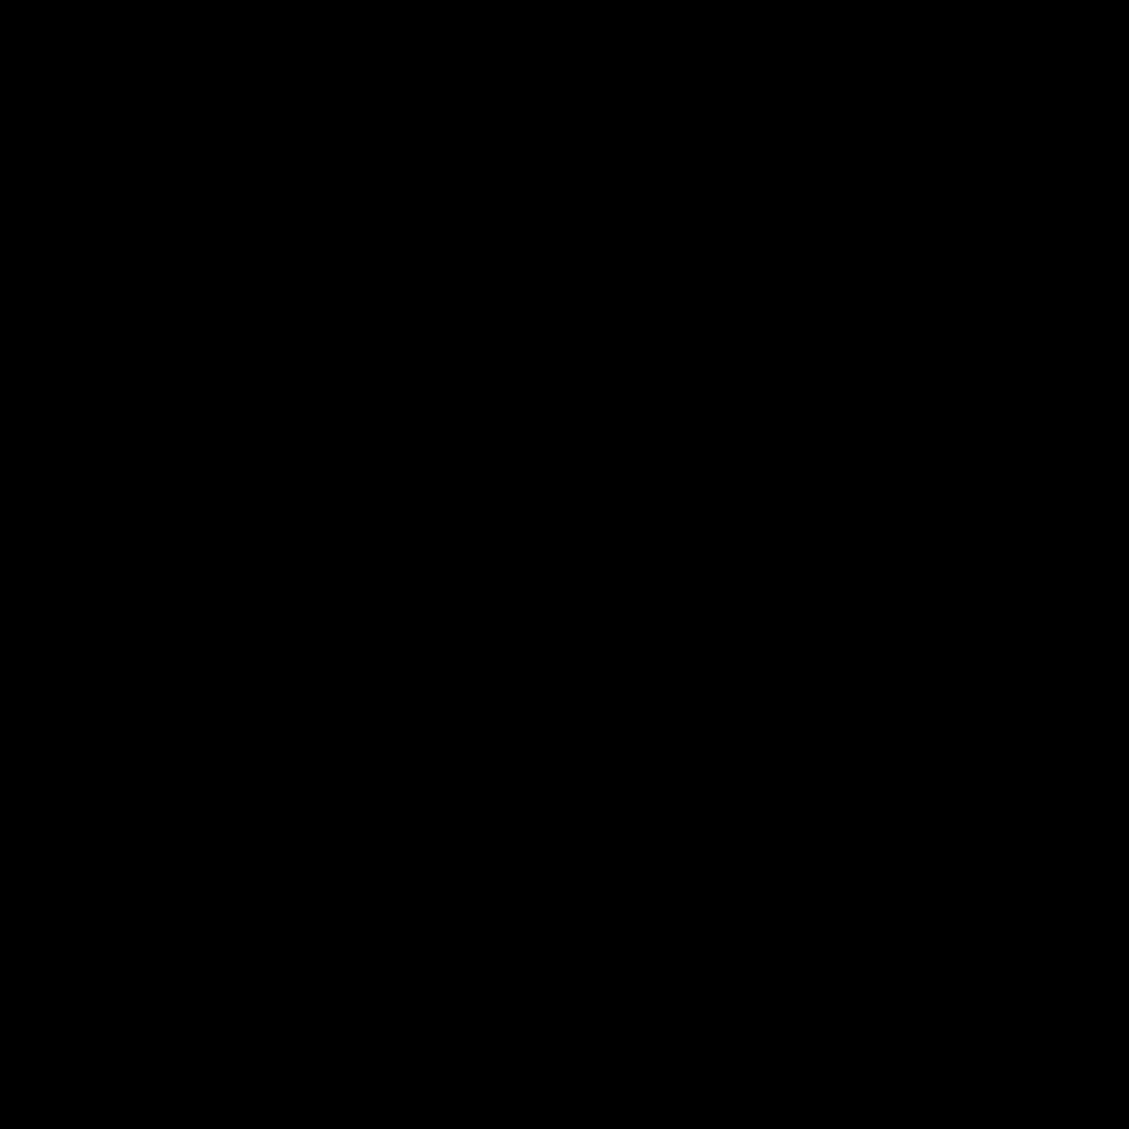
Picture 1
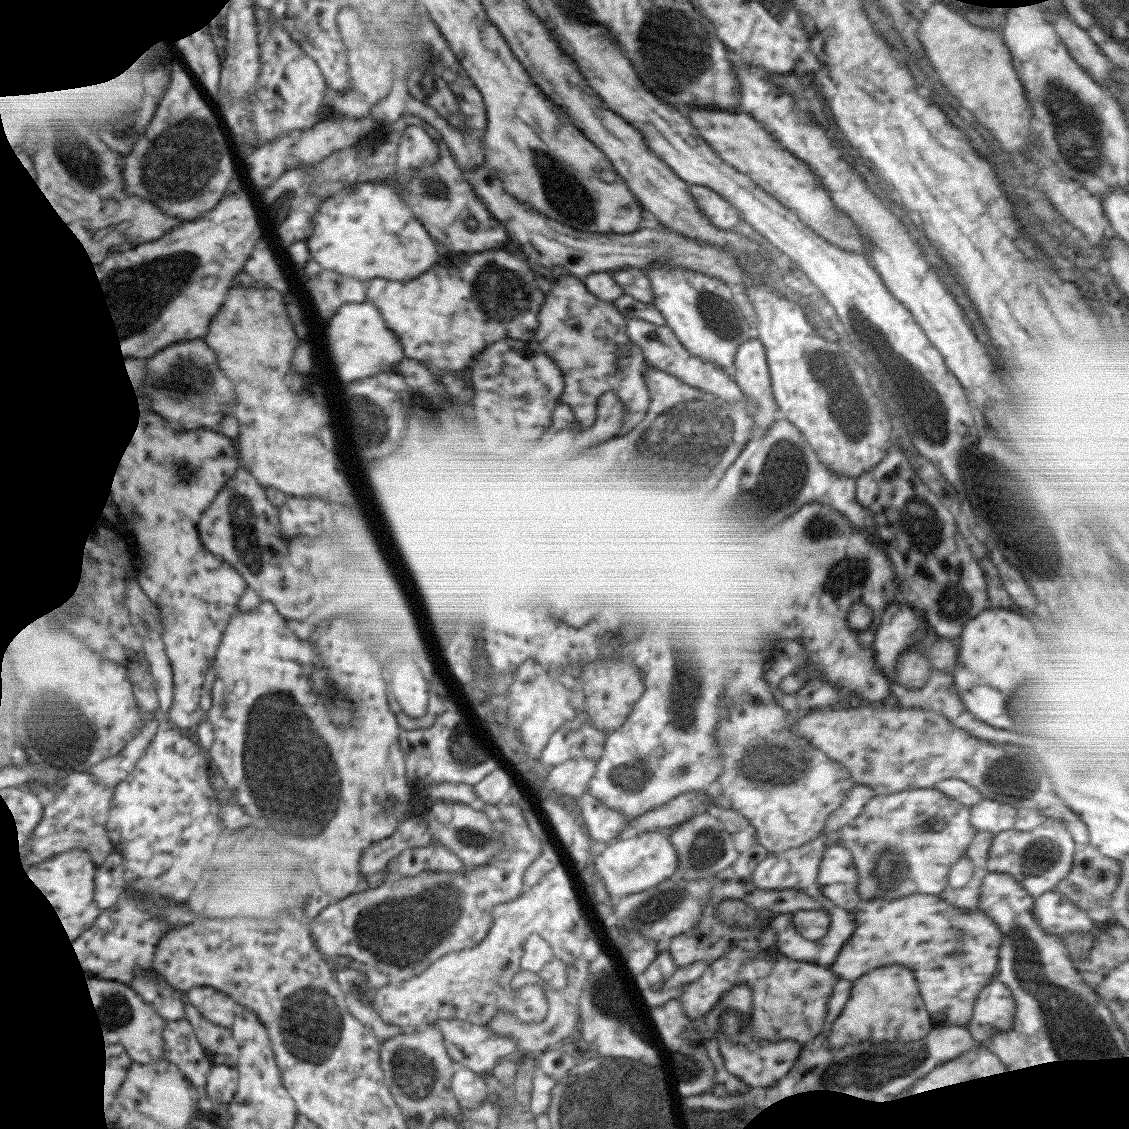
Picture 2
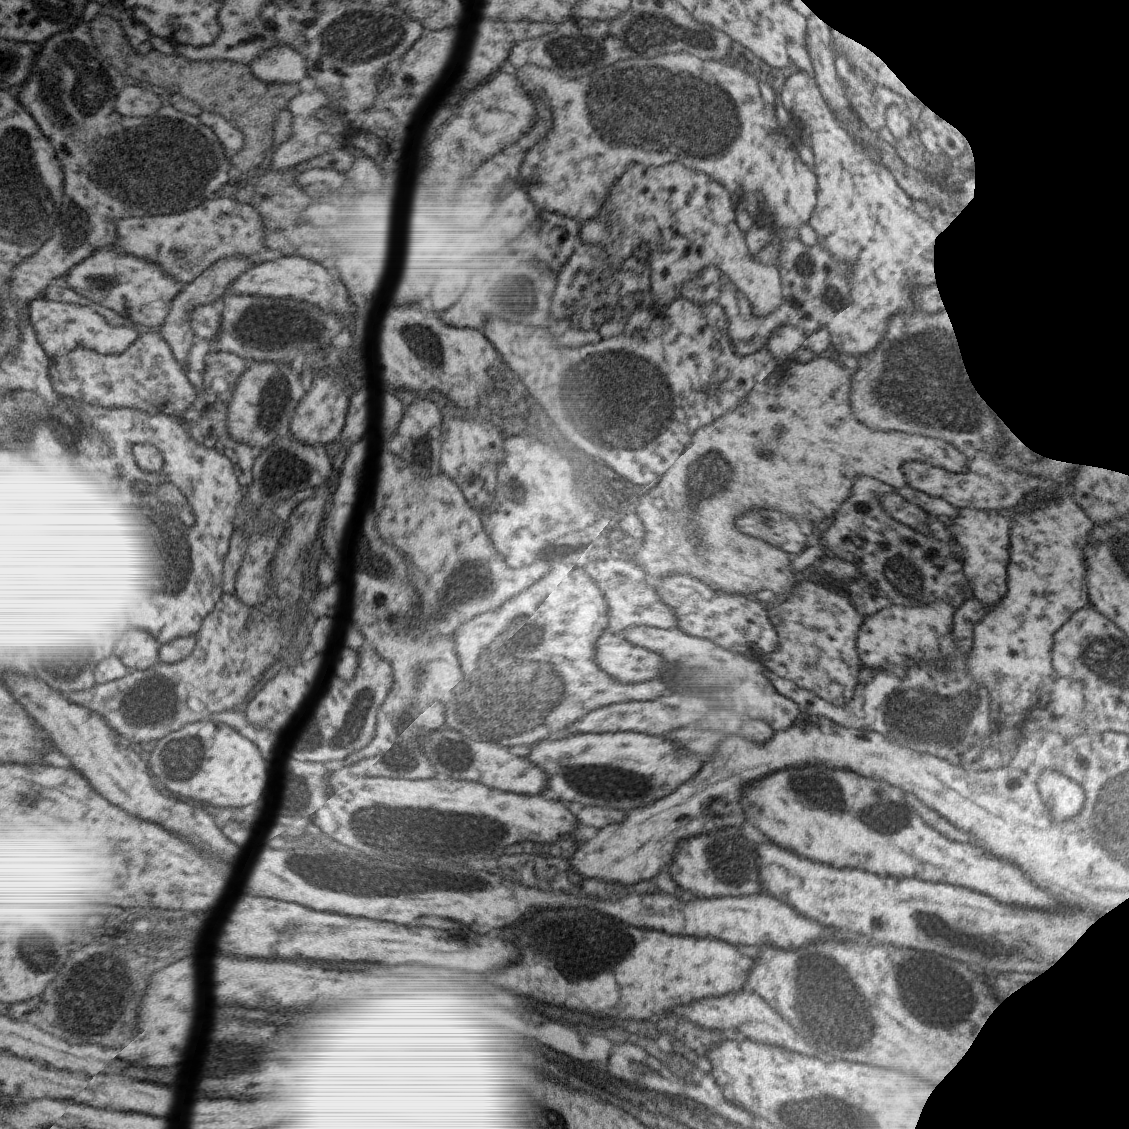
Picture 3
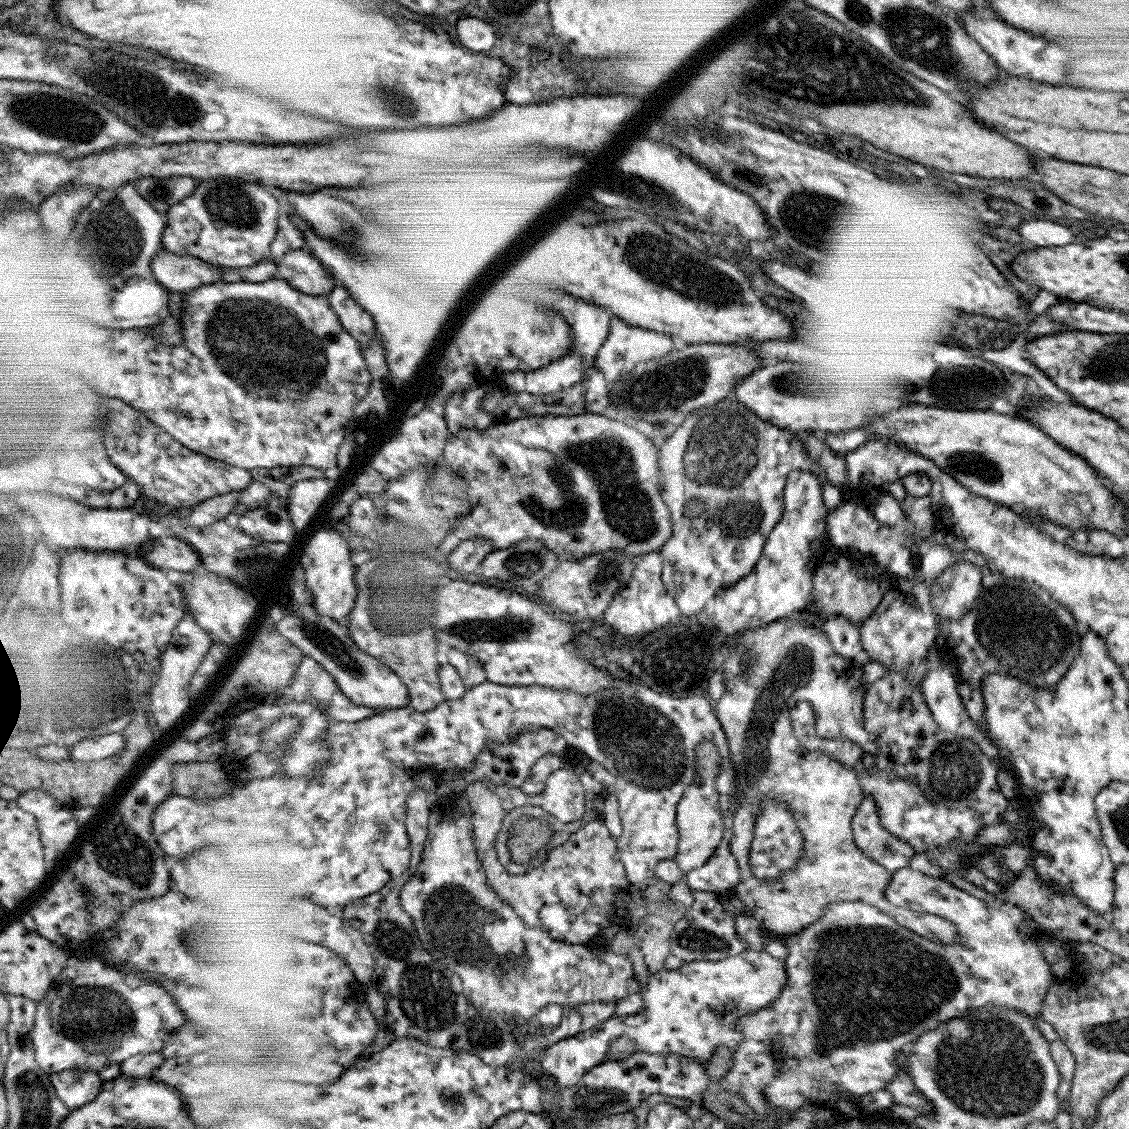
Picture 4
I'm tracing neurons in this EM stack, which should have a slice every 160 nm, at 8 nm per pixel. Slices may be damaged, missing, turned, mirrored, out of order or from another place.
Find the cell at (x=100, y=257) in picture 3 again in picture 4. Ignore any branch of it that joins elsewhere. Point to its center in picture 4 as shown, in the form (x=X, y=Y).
(x=62, y=520)

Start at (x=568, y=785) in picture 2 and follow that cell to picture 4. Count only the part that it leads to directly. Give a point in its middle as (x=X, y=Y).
(x=465, y=558)

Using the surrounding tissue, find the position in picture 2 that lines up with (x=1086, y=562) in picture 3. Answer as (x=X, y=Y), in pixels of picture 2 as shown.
(x=227, y=177)

